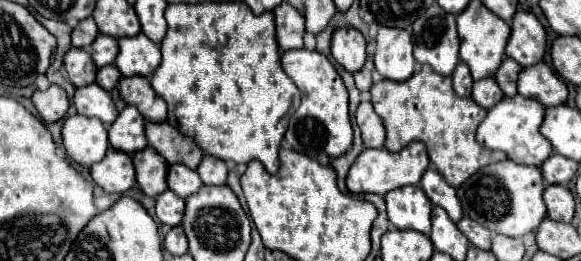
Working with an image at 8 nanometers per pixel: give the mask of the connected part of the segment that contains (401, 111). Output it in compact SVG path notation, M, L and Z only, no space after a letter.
M421 66L419 72L415 72L405 82L381 80L373 84L371 96L373 96L373 108L383 120L383 126L387 130L385 148L389 152L397 152L405 148L409 142L415 140L423 142L427 146L429 160L435 164L437 172L441 172L447 184L455 188L461 186L479 168L507 158L503 152L485 150L475 140L475 130L487 112L471 98L457 96L451 88L451 78L437 74L429 66Z

